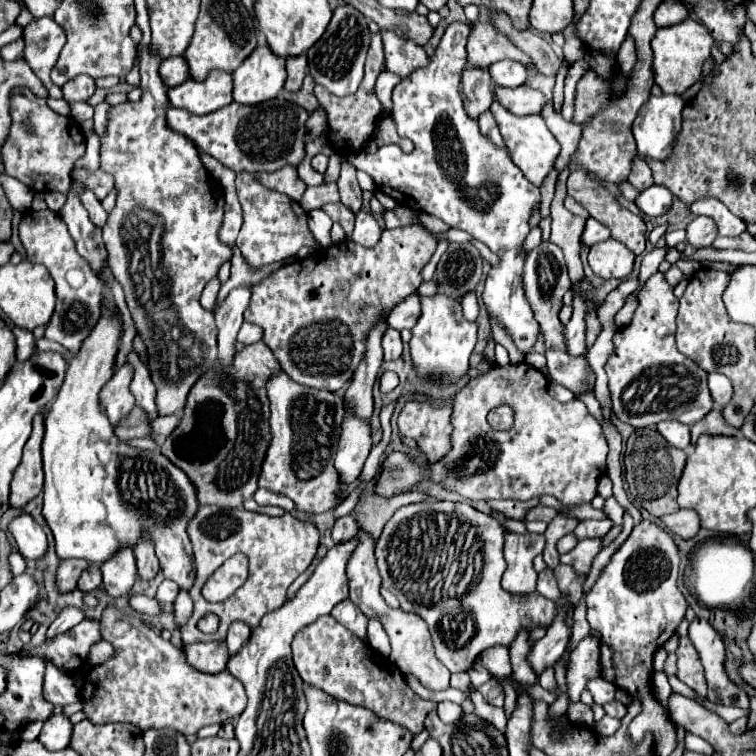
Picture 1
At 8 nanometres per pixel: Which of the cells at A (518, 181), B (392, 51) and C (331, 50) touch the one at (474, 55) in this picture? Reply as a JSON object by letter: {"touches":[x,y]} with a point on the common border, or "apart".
{"A":{"touches":[466,44]},"B":"apart","C":"apart"}

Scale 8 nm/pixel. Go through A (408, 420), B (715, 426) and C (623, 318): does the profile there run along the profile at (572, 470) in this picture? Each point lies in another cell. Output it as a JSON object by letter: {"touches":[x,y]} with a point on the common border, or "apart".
{"A":{"touches":[449,435]},"B":"apart","C":"apart"}

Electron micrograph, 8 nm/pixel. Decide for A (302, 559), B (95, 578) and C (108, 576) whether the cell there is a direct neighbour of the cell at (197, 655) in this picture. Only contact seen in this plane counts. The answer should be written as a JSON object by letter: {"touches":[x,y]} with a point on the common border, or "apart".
{"A":{"touches":[203,642]},"B":"apart","C":"apart"}

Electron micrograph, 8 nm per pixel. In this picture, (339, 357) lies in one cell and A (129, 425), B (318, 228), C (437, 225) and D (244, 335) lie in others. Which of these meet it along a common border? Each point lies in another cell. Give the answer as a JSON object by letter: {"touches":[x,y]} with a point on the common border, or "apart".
{"A":"apart","B":{"touches":[326,214]},"C":{"touches":[426,228]},"D":{"touches":[258,325]}}

